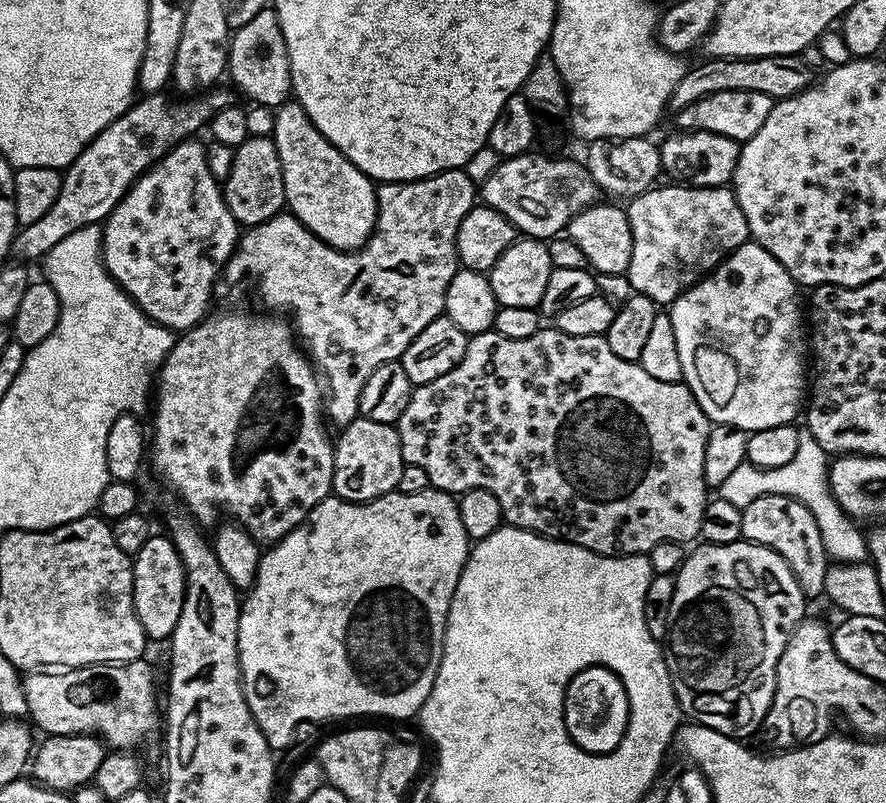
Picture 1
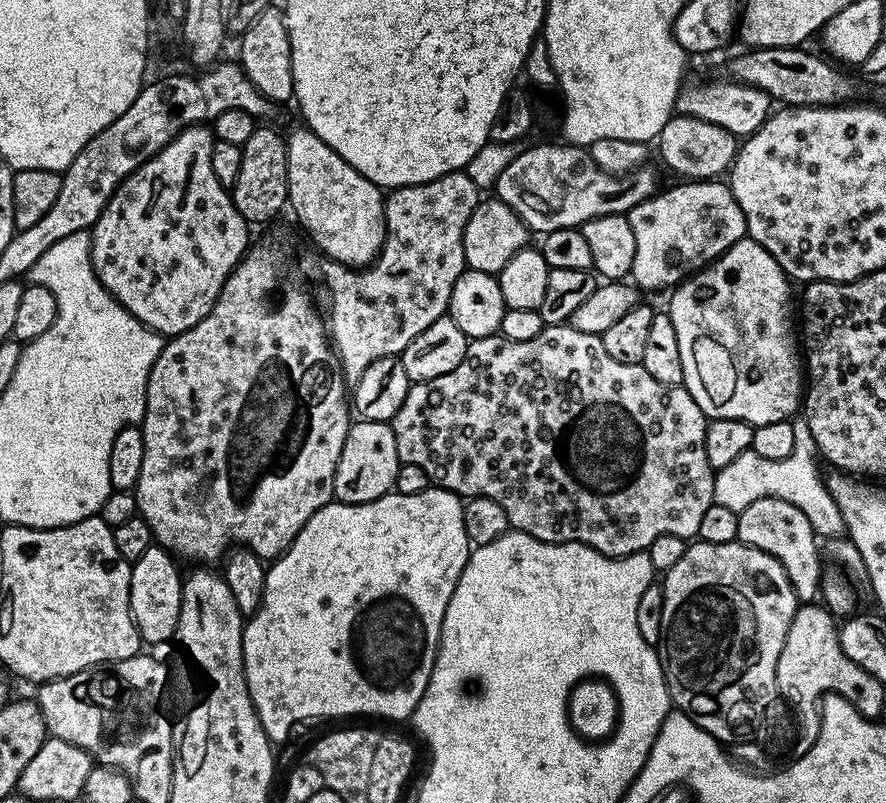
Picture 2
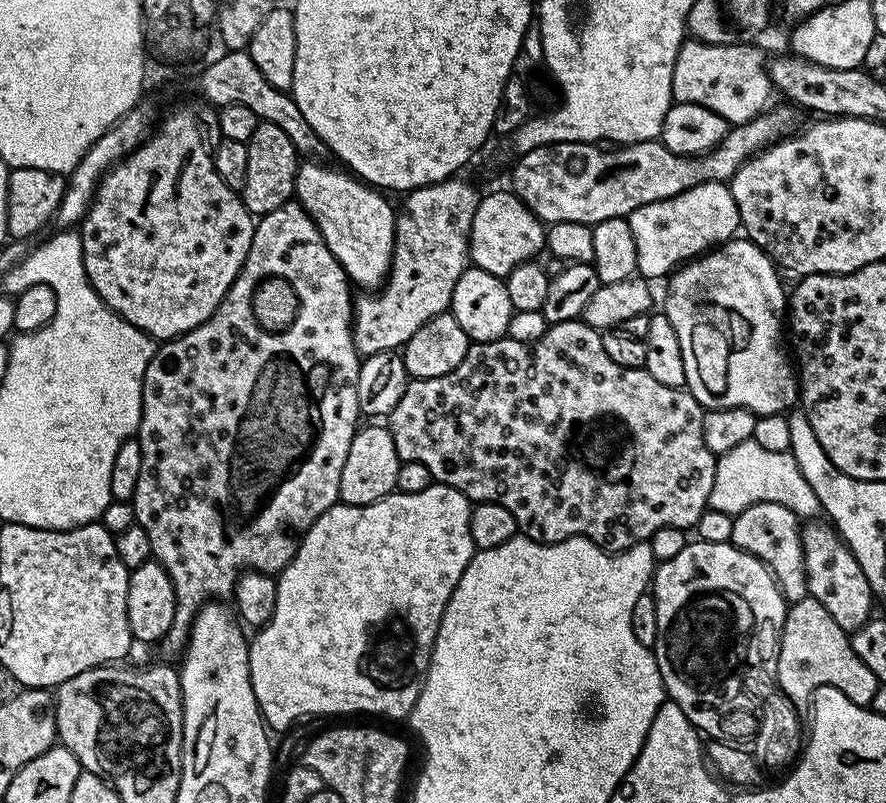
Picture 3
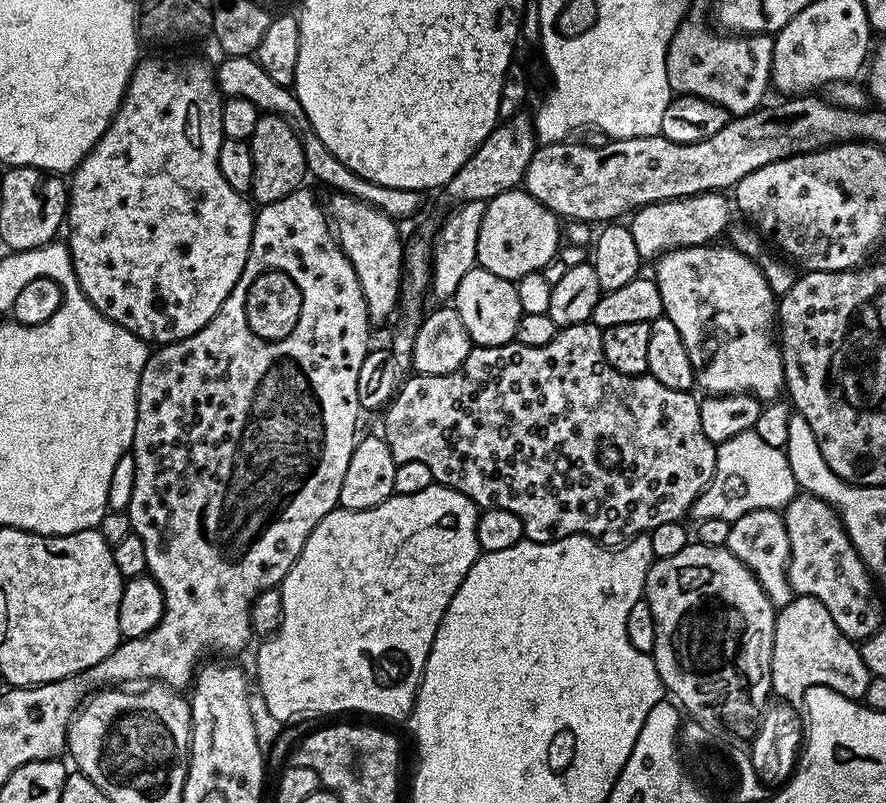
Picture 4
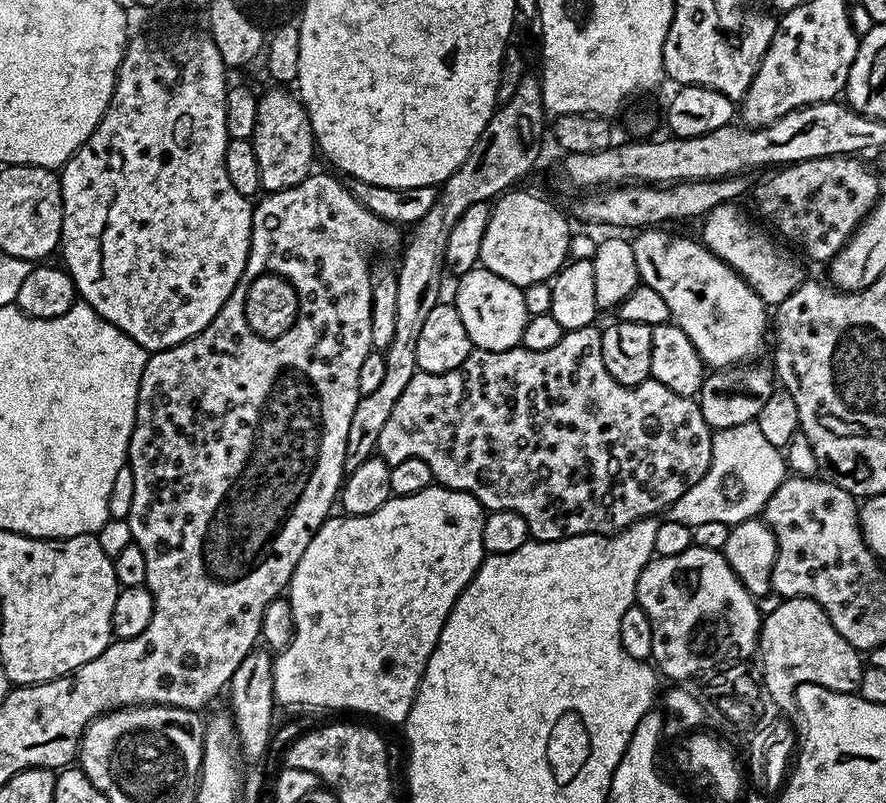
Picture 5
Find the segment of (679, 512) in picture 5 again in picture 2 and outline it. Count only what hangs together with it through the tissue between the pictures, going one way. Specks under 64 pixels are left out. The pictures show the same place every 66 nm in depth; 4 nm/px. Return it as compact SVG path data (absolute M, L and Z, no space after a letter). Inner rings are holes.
M797 419L792 424L792 429L794 450L786 458L762 458L762 454L754 454L749 450L738 454L738 458L734 458L730 466L719 469L715 473L714 503L739 514L746 510L746 506L750 506L750 502L758 502L758 498L782 498L782 502L790 502L790 506L798 506L798 510L806 514L806 522L810 522L817 537L843 537L845 530L842 510L838 510L838 504L834 502L822 472L820 476L820 468L816 465L816 443L810 434L808 421Z

